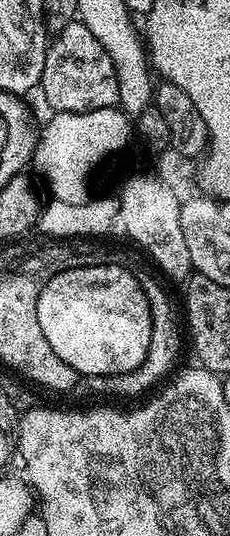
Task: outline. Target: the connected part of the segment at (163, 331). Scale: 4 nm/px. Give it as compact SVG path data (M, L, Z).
M133 252L129 253L127 258L123 260L123 265L128 271L134 273L135 278L142 286L142 291L145 292L146 299L150 302L151 339L149 340L149 350L143 363L137 369L130 370L128 374L116 374L102 379L101 385L103 385L105 393L120 394L123 398L135 398L138 394L144 393L143 395L146 395L148 392L154 391L176 369L175 364L181 352L181 334L177 330L177 322L171 302L155 277L141 268L137 269L140 260L143 260L143 258L140 253Z

